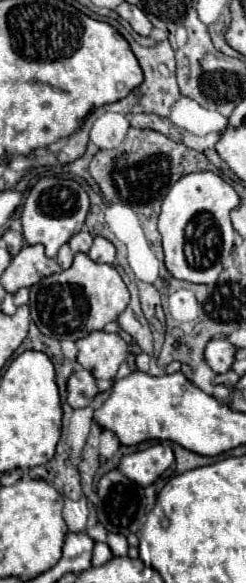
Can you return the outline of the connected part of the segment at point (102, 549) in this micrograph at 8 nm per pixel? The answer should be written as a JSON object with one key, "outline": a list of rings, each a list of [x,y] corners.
{"outline":[[[96,542],[96,544],[94,544],[94,554],[92,554],[92,564],[94,564],[94,566],[102,566],[102,564],[106,564],[110,558],[112,558],[112,550],[108,548],[108,544]]]}

